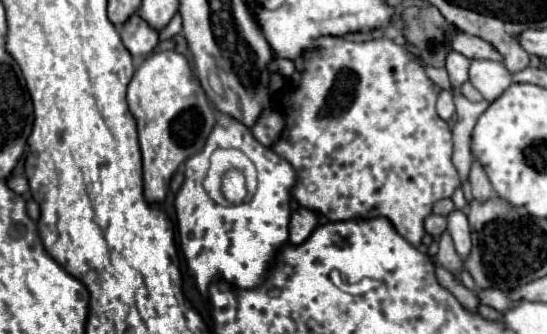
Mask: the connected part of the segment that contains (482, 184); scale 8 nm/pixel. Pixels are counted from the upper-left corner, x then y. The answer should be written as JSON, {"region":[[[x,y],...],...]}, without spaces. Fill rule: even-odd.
{"region":[[[472,159],[472,169],[470,169],[470,183],[472,183],[472,195],[480,201],[488,199],[492,195],[492,185],[488,181],[488,175],[484,167],[478,163],[478,159]]]}

